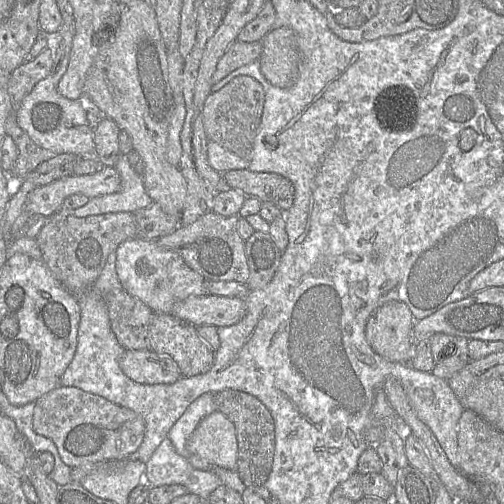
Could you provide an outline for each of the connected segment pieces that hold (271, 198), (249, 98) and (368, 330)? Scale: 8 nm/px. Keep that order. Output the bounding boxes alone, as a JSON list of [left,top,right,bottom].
[[221,169,293,212],[202,75,265,158],[365,300,415,364]]

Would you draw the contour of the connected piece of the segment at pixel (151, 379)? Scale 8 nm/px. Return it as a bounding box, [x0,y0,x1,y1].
[119,350,181,384]

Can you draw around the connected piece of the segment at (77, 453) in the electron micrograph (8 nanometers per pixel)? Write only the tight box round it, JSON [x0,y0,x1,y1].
[32,386,145,467]

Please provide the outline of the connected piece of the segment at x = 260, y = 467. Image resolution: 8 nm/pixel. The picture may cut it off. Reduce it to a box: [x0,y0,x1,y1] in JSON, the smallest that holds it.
[214,389,275,487]

